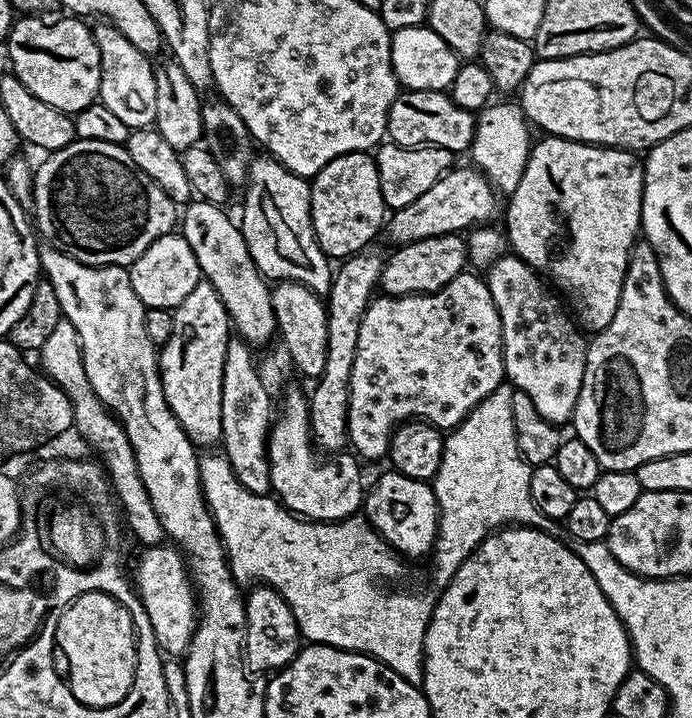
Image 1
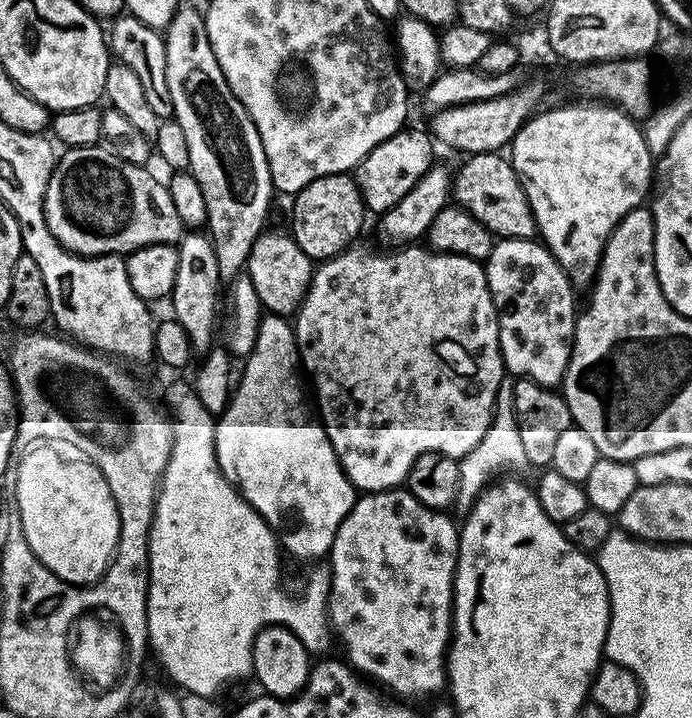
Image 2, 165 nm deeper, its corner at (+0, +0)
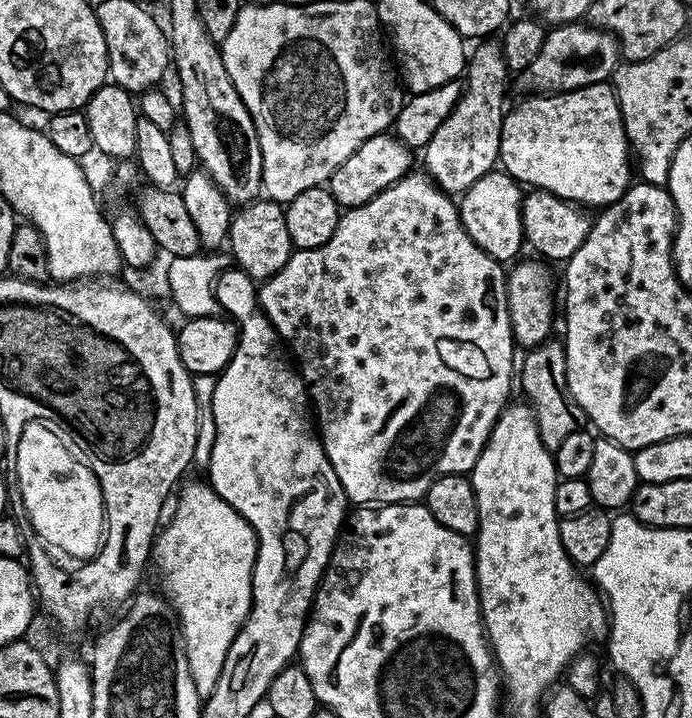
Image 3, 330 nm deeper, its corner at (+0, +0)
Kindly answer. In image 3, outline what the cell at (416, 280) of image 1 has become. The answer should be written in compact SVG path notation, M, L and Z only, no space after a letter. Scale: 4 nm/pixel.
M493 170L478 178L474 186L470 186L458 196L462 226L470 234L470 238L474 238L478 247L486 250L486 254L490 254L490 258L494 258L502 266L515 261L521 255L519 252L525 251L526 248L522 226L524 194L525 189L520 181L503 170Z

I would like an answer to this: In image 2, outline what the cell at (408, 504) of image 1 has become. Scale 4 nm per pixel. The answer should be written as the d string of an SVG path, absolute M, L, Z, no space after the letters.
M403 487L398 488L387 488L384 492L365 492L363 495L357 499L356 505L350 510L350 514L346 514L346 518L342 518L342 522L338 526L338 534L334 534L334 542L332 543L332 551L330 553L330 571L332 574L332 589L328 595L328 622L331 631L340 639L340 644L344 647L343 655L346 657L347 663L351 665L353 669L359 675L367 678L369 681L375 682L381 689L393 692L393 697L403 698L408 702L416 702L412 700L420 700L423 696L432 696L435 692L444 692L446 688L446 661L448 658L448 646L452 638L452 587L454 586L454 578L456 577L456 555L460 549L460 533L458 531L457 525L454 523L452 525L452 520L443 511L437 510L435 508L428 508L422 502L418 502L418 498L414 498L412 493L405 490Z

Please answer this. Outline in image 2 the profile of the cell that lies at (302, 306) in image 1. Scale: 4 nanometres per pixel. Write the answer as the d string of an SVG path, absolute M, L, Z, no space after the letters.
M265 230L250 250L246 273L253 282L254 292L260 299L260 307L273 316L291 317L300 309L302 298L312 281L314 261L307 256L287 231Z

